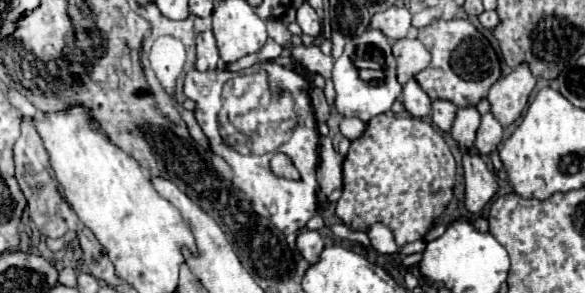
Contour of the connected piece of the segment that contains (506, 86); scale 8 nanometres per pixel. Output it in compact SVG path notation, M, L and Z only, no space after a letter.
M519 64L509 76L499 78L491 86L491 90L487 94L487 100L491 104L493 116L499 120L499 124L503 128L513 124L521 116L523 108L527 106L529 94L535 88L535 82L537 80L531 74L529 66Z

